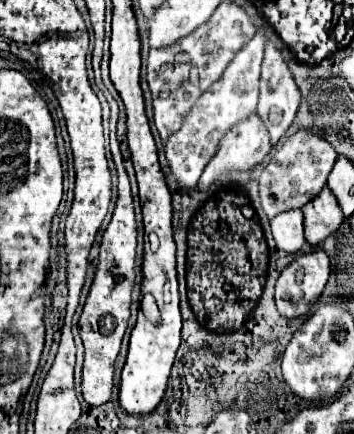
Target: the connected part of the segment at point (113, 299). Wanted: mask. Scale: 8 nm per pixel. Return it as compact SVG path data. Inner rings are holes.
M115 162L117 168L117 204L113 218L103 234L101 252L99 252L99 266L93 278L91 292L83 306L79 318L79 334L85 346L85 364L83 364L83 398L91 406L101 406L111 398L113 388L113 366L115 358L121 348L121 340L129 320L129 306L131 306L131 292L135 284L135 248L137 248L137 230L135 230L135 214L133 214L133 198L129 188L129 178L121 162Z

